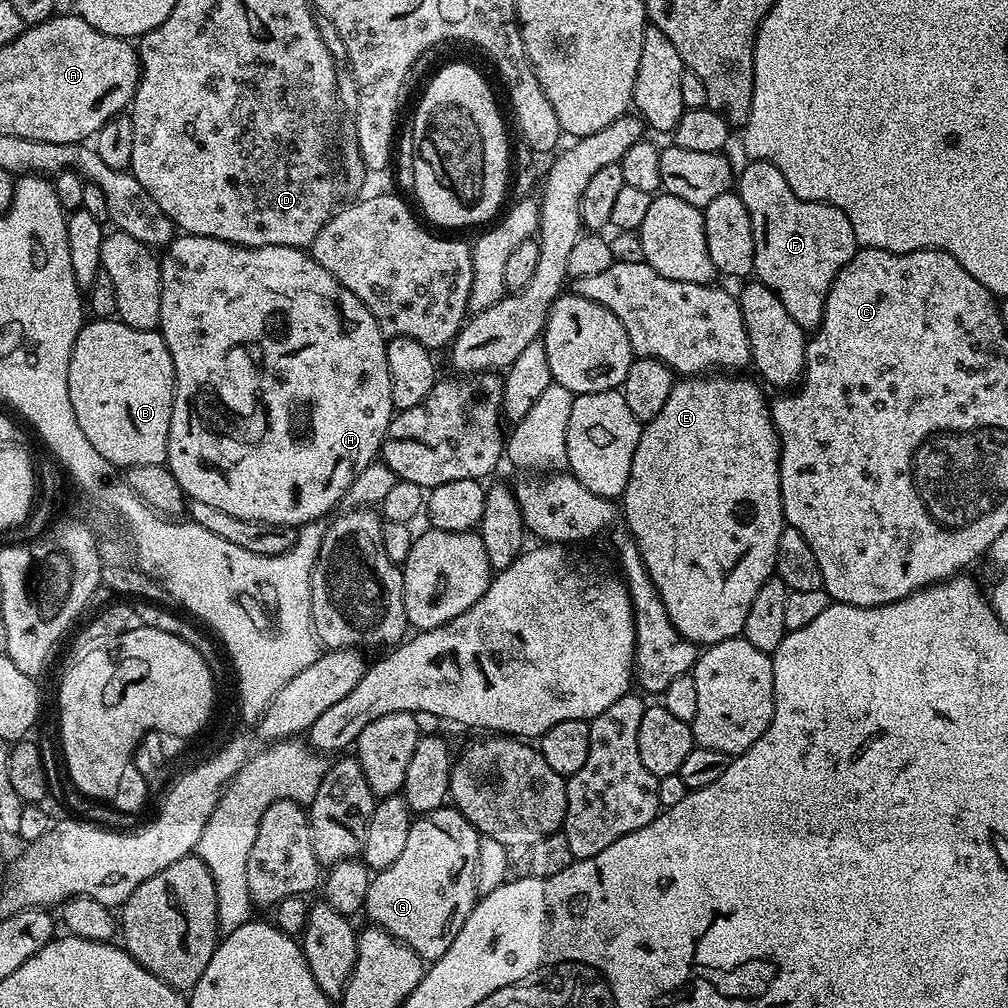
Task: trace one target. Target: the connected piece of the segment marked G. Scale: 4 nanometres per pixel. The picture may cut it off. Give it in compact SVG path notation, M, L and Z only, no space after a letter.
M455 806L417 815L410 826L410 834L406 834L406 847L402 854L390 866L386 866L386 870L375 873L369 879L363 915L368 915L375 927L410 946L421 960L431 962L442 958L442 954L450 950L450 942L458 938L462 922L466 922L478 899L476 863L481 839L475 826Z

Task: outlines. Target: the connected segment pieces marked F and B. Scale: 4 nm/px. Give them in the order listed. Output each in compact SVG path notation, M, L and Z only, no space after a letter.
M749 159L747 163L738 172L738 194L742 202L746 202L754 230L752 271L755 279L778 294L782 306L786 306L798 326L814 330L822 322L824 297L830 294L838 270L842 270L858 250L854 226L850 226L850 218L832 204L798 198L798 194L790 190L790 182L786 182L770 162Z
M118 318L89 319L70 354L68 389L82 434L117 469L167 461L176 371L159 331L134 330Z

